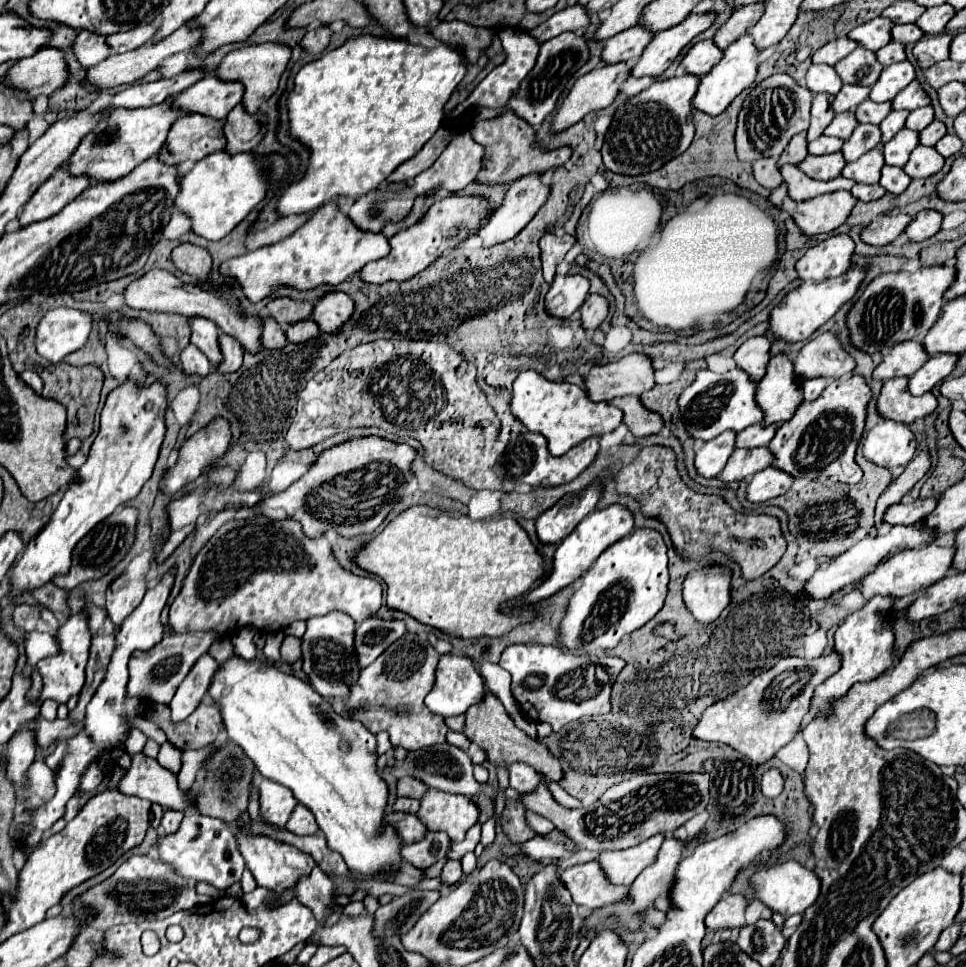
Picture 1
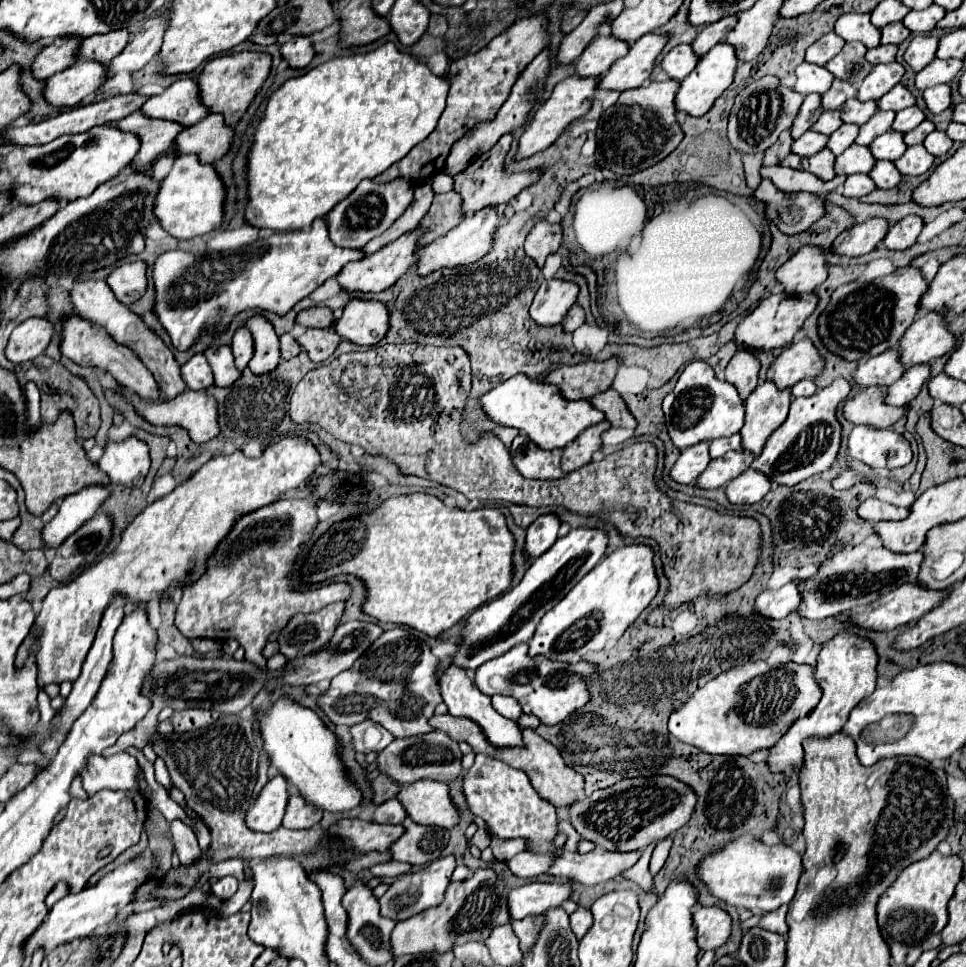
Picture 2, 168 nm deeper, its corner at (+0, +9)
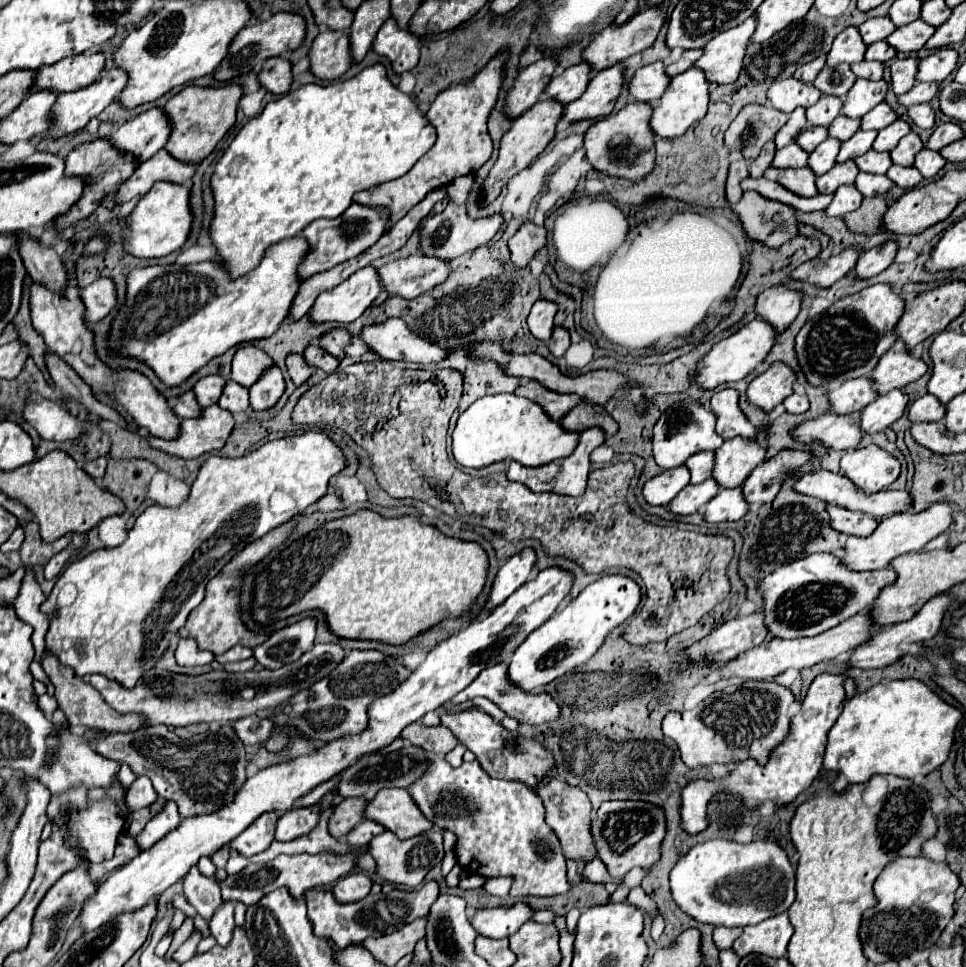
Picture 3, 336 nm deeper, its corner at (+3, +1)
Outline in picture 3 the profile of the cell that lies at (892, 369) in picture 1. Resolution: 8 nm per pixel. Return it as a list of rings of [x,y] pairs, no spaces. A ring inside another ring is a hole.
[[[869,377],[851,379],[839,385],[837,389],[829,391],[829,411],[833,415],[855,413],[855,411],[861,411],[871,401],[875,401],[875,397],[877,395],[873,389],[873,381]]]

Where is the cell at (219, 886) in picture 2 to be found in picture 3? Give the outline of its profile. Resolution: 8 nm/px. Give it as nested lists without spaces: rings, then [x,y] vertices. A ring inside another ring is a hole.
[[[223,903],[221,909],[215,911],[213,921],[209,921],[211,935],[215,937],[217,945],[229,945],[229,937],[233,937],[233,903]]]

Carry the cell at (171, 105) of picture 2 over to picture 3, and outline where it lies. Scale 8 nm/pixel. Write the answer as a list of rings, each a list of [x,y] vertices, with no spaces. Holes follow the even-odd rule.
[[[149,109],[129,121],[125,121],[117,131],[109,135],[109,143],[119,153],[131,155],[135,165],[151,159],[169,137],[169,121],[165,119],[163,109]]]

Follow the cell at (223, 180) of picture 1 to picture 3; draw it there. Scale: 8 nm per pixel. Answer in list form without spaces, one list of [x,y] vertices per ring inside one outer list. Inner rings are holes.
[[[157,181],[147,195],[143,195],[129,215],[129,233],[123,235],[125,251],[139,259],[157,259],[173,251],[179,251],[187,241],[191,229],[191,209],[189,209],[189,189],[185,185],[173,185],[167,181]]]

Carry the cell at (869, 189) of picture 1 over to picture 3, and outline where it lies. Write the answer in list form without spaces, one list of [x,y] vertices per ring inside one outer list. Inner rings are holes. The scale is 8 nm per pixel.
[[[845,185],[845,187],[839,187],[833,195],[833,201],[831,205],[825,209],[825,213],[829,217],[841,217],[845,213],[851,213],[855,211],[859,205],[861,205],[861,199],[863,195],[853,187],[853,185]]]

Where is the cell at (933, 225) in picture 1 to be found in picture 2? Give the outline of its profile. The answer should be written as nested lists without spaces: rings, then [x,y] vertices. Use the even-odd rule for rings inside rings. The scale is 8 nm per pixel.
[[[908,215],[888,229],[888,235],[884,237],[884,245],[888,249],[900,249],[900,251],[908,249],[916,243],[922,227],[924,227],[924,221],[920,221],[920,217]]]

